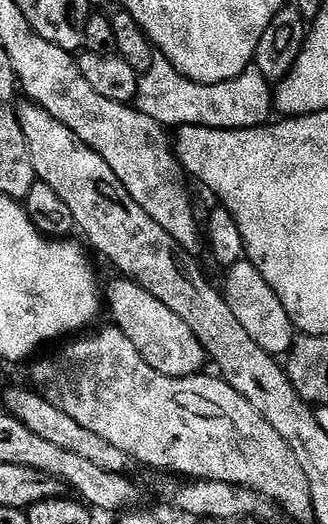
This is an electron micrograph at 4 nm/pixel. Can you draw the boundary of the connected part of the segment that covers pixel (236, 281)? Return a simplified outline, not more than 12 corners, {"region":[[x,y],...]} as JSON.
{"region":[[247,261],[227,268],[224,299],[266,353],[298,338],[266,277]]}

